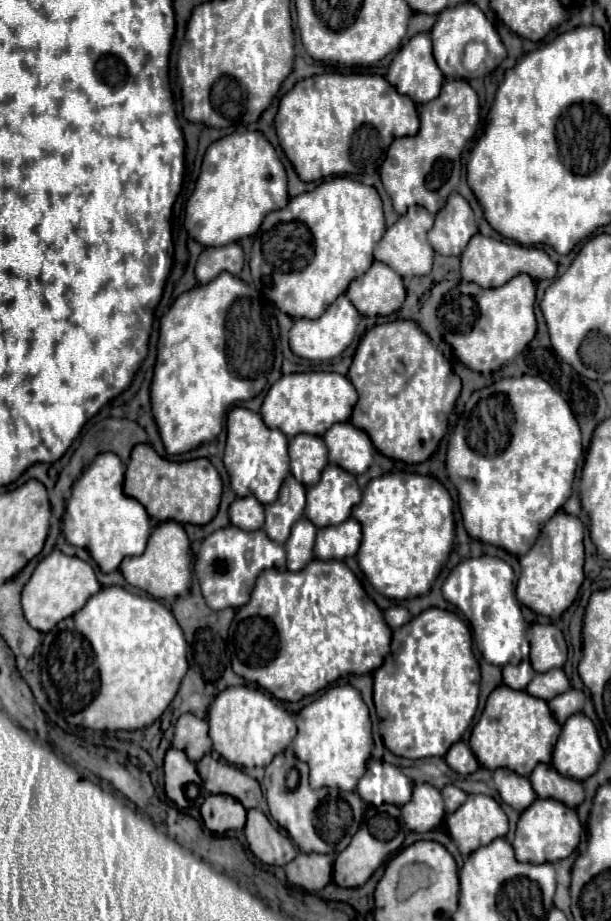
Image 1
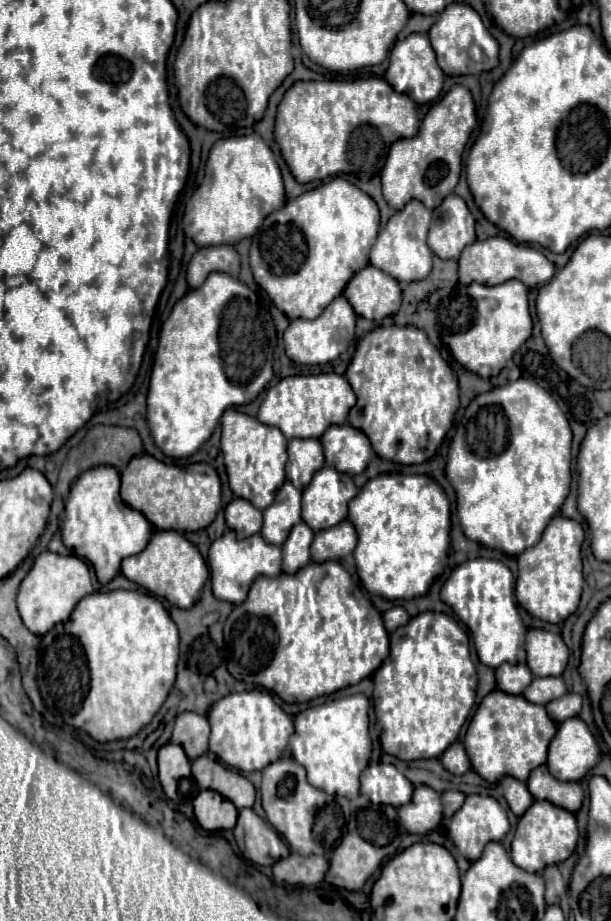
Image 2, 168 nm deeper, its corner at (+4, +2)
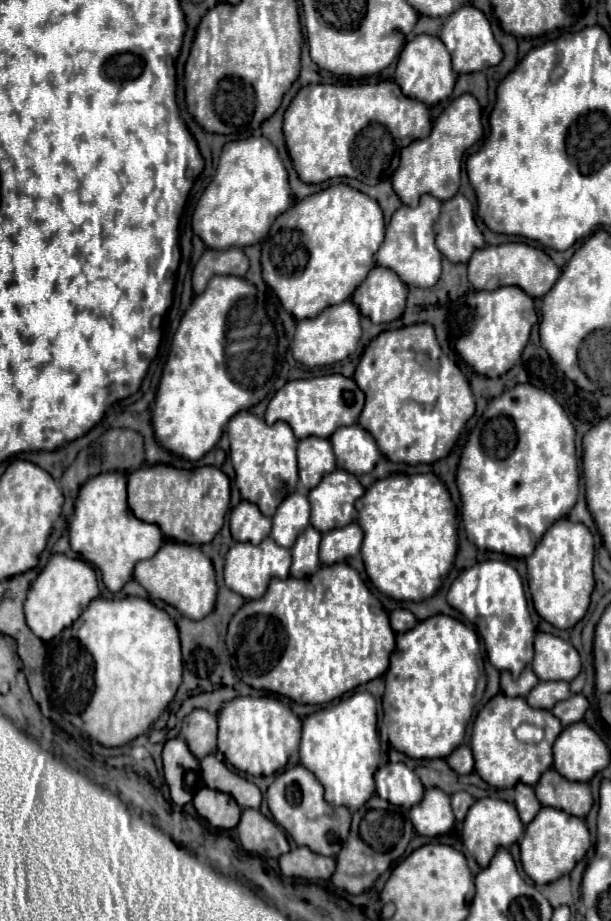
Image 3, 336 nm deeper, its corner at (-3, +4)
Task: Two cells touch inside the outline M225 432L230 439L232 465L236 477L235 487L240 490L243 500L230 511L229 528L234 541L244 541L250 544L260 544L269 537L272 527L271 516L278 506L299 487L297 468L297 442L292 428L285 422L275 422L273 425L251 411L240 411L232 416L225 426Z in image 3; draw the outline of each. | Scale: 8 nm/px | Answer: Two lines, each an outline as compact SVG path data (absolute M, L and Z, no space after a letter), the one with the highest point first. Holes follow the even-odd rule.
M240 411L232 416L225 426L225 432L230 439L232 465L236 477L235 487L240 490L241 498L256 504L266 516L273 516L278 506L299 487L297 468L297 442L292 428L285 422L275 422L273 425L251 411Z
M243 499L231 509L229 522L234 541L260 544L271 533L271 517L264 515L256 504L248 500Z

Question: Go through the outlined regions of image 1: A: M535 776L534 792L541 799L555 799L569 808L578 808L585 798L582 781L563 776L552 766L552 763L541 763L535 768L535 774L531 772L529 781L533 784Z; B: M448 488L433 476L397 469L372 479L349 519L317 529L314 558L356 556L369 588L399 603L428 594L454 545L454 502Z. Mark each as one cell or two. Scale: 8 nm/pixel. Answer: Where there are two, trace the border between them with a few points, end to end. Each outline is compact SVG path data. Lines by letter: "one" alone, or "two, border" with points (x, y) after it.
A: one
B: two, border (351, 517), (361, 527), (361, 538), (356, 555)

